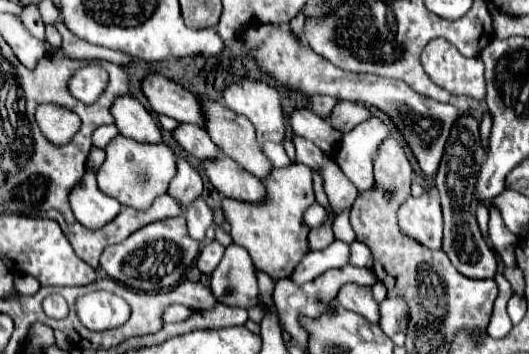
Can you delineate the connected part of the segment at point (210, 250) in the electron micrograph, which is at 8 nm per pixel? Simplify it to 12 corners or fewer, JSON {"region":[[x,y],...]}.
{"region":[[208,243],[196,259],[202,275],[218,267],[224,247]]}

